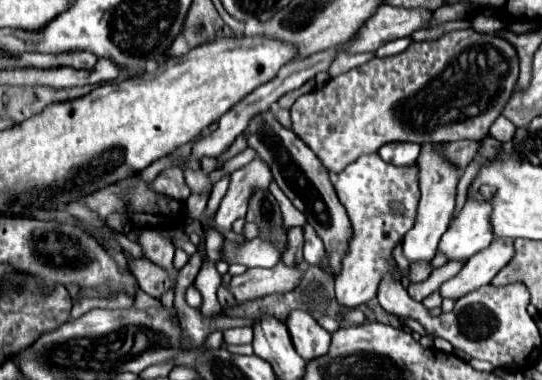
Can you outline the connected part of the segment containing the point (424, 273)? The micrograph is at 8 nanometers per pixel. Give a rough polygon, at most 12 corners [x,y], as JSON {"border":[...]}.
{"border":[[410,264],[408,280],[424,282],[432,274],[432,264]]}

